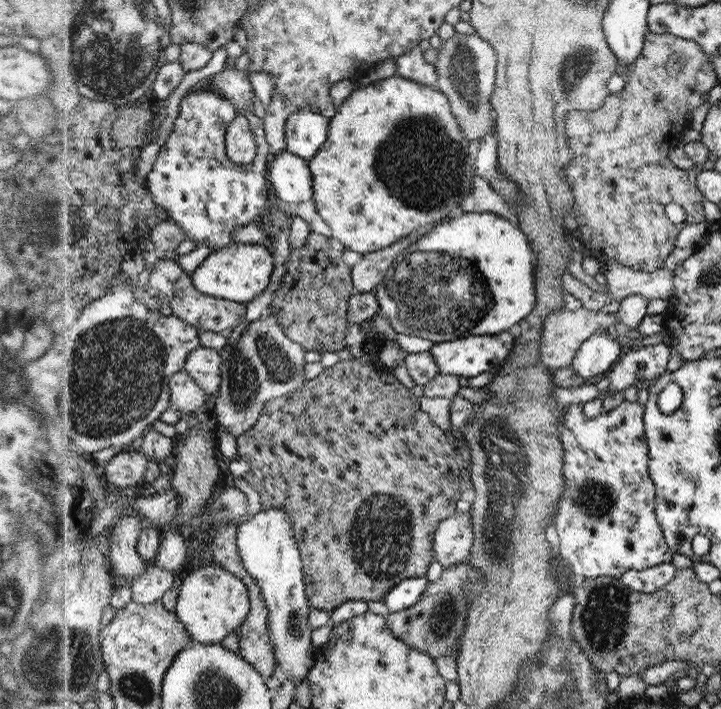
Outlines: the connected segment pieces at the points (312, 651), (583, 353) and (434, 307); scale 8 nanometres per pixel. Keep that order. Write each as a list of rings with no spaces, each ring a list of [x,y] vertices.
[[[263,508],[254,518],[240,523],[239,550],[248,572],[258,580],[269,609],[277,668],[300,685],[315,665],[319,649],[312,644],[313,630],[308,623],[312,607],[308,601],[303,553],[296,540],[292,514],[286,508]]]
[[[605,331],[600,334],[594,332],[580,345],[571,366],[582,378],[595,381],[617,367],[625,350],[613,335]]]
[[[468,212],[462,216],[453,217],[452,220],[443,220],[437,223],[436,226],[428,229],[428,234],[424,233],[417,238],[417,242],[406,248],[401,254],[397,255],[395,262],[391,264],[391,267],[385,272],[382,282],[373,289],[380,308],[378,313],[387,316],[390,321],[391,327],[397,333],[409,334],[410,336],[418,336],[418,338],[427,338],[432,342],[444,342],[456,340],[459,338],[466,338],[468,335],[484,336],[495,335],[500,332],[504,332],[514,326],[514,324],[520,323],[520,320],[527,318],[534,309],[536,304],[536,292],[534,292],[534,254],[532,254],[532,248],[530,248],[531,242],[528,242],[526,233],[522,232],[520,228],[516,228],[514,223],[506,218],[496,215],[494,213],[487,212]]]

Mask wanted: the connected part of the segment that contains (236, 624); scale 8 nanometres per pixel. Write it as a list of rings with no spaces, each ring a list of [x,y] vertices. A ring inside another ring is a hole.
[[[222,566],[204,567],[194,570],[181,585],[177,611],[188,626],[193,642],[220,643],[232,632],[238,632],[252,613],[251,588],[235,572]]]

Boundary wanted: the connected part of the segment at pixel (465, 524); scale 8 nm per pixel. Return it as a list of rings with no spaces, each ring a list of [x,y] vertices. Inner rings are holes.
[[[470,511],[449,516],[435,532],[435,560],[444,568],[466,562],[472,550],[472,540]]]

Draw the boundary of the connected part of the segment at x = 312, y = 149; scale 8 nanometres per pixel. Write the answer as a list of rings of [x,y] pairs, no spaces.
[[[309,111],[293,114],[287,127],[287,150],[304,159],[312,159],[327,142],[329,120],[323,114]]]

